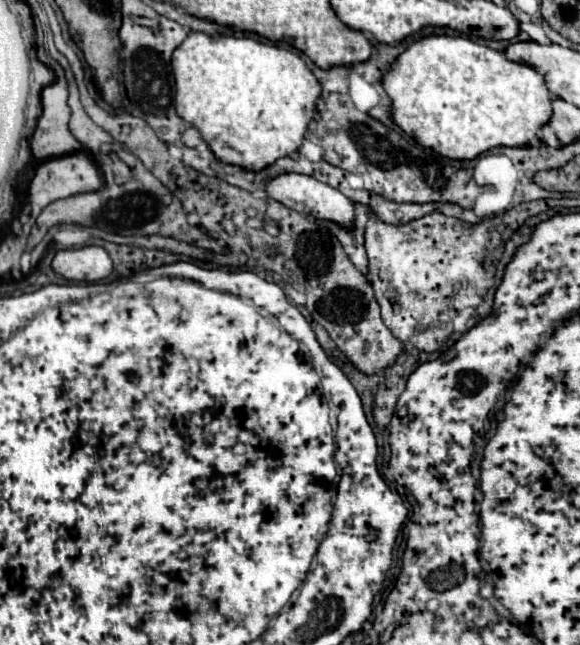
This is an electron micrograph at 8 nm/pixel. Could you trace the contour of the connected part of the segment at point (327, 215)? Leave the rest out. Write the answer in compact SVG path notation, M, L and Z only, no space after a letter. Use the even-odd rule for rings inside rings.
M283 173L277 175L269 185L267 185L267 195L277 199L279 203L283 203L285 207L309 215L313 219L327 219L333 221L337 225L341 225L343 229L353 229L353 221L355 221L355 209L353 209L353 201L349 197L345 197L341 191L313 179L301 173Z

